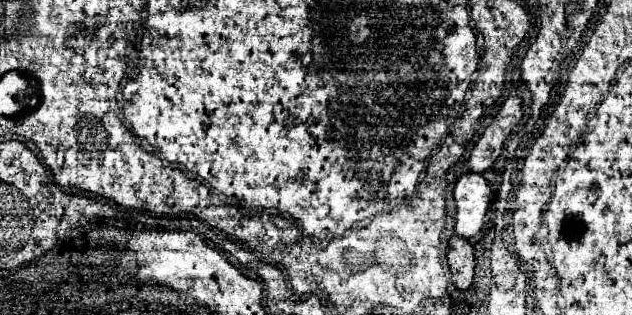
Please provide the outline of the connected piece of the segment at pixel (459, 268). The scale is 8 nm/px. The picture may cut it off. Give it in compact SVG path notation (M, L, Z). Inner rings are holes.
M452 236L446 250L446 260L452 272L452 284L458 290L468 290L474 276L474 248L468 240Z

